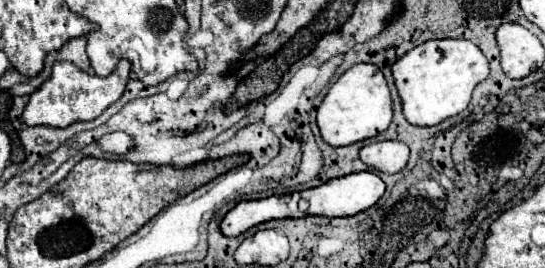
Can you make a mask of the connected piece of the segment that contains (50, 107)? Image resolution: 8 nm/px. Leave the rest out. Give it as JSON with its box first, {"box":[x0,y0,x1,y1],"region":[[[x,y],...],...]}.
{"box":[23,60,131,128],"region":[[[119,60],[115,70],[101,78],[95,74],[81,72],[75,64],[71,62],[55,62],[53,64],[53,74],[49,80],[45,80],[29,98],[25,110],[23,110],[23,122],[27,126],[55,126],[55,128],[67,128],[73,122],[87,122],[97,118],[107,106],[119,100],[123,94],[127,80],[131,72],[131,62]]]}

